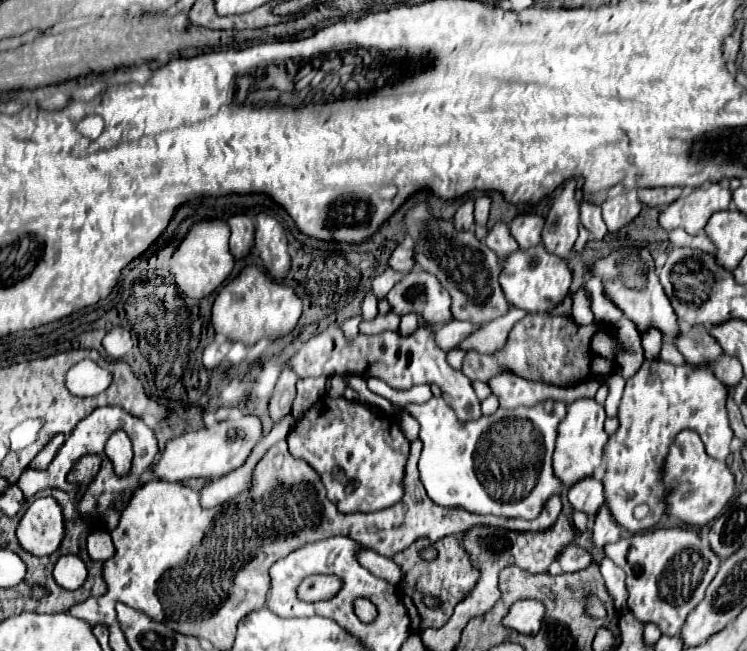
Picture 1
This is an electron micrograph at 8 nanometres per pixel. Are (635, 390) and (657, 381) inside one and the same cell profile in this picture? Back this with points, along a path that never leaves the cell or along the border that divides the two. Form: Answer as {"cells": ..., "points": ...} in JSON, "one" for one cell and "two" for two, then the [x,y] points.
{"cells":"one","points":[[639,390]]}

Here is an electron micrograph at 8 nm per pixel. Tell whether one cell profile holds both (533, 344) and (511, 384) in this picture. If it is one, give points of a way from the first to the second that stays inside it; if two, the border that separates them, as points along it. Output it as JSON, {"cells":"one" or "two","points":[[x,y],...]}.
{"cells":"two","points":[[487,382],[495,375],[500,375],[501,372],[508,372],[514,373],[516,376],[526,380],[540,381],[553,385],[553,387],[573,385]]}

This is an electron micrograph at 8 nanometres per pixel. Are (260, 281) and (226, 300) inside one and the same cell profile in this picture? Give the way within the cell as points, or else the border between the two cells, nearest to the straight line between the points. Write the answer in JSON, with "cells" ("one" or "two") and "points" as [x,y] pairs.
{"cells":"one","points":[[262,289],[228,315]]}

